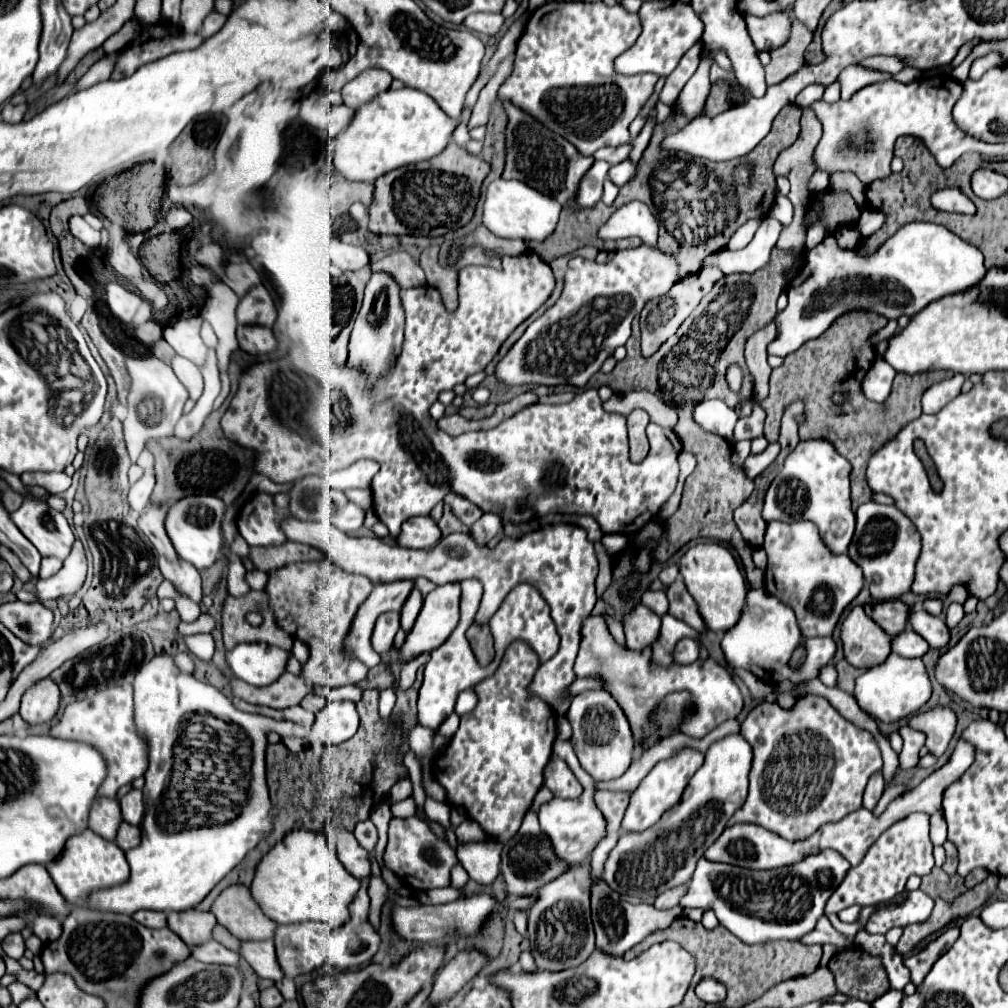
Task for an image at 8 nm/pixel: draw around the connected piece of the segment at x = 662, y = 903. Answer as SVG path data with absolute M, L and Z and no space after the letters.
M685 885L675 887L675 889L669 889L669 891L661 893L659 897L655 897L653 907L655 907L655 909L671 909L673 905L679 903L679 899L683 897L683 893L685 893Z

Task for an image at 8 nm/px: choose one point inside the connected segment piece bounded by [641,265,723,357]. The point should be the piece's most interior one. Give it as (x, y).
(660, 319)

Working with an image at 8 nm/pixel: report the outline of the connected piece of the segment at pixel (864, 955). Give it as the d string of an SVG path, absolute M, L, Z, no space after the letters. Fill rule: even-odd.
M851 945L845 951L833 955L829 969L835 975L839 993L851 999L871 1003L881 997L881 993L891 989L889 979L883 973L881 957L873 957L857 945ZM861 977L867 977L867 981L861 981Z

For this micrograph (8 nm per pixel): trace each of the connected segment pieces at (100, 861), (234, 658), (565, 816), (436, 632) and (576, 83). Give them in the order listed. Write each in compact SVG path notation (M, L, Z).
M89 829L77 837L71 837L61 853L61 859L49 863L47 871L51 873L57 889L67 899L67 903L73 903L77 907L89 907L89 895L93 891L123 885L129 881L129 875L131 875L127 857L117 847L117 843L105 841L103 837L99 837Z
M241 643L225 653L225 661L233 677L255 687L273 683L285 671L287 659L287 651L267 643Z
M557 739L553 745L553 755L561 757L571 767L571 771L575 773L579 783L585 787L585 791L579 799L553 799L553 801L545 803L539 811L539 825L541 825L543 833L549 837L555 857L559 857L559 861L565 861L567 865L577 865L583 859L587 859L587 855L595 849L595 845L605 837L605 819L593 803L593 793L595 793L593 783L595 781L581 769L571 743Z
M449 583L449 585L435 587L423 599L421 613L419 613L411 633L405 637L405 643L399 649L399 663L409 663L411 659L415 659L423 653L433 653L437 647L441 647L447 641L447 637L453 633L453 629L459 621L459 595L461 595L459 583Z
M549 1L543 7L535 9L527 21L523 35L517 41L515 61L511 75L499 87L499 103L507 99L511 105L517 105L521 111L529 113L547 129L565 137L573 143L583 155L593 155L597 149L607 145L627 143L627 127L635 115L643 109L649 97L655 93L657 75L617 75L613 71L613 61L625 49L629 49L641 33L641 23L637 13L627 13L621 5L607 7L603 1L585 3L585 1Z

